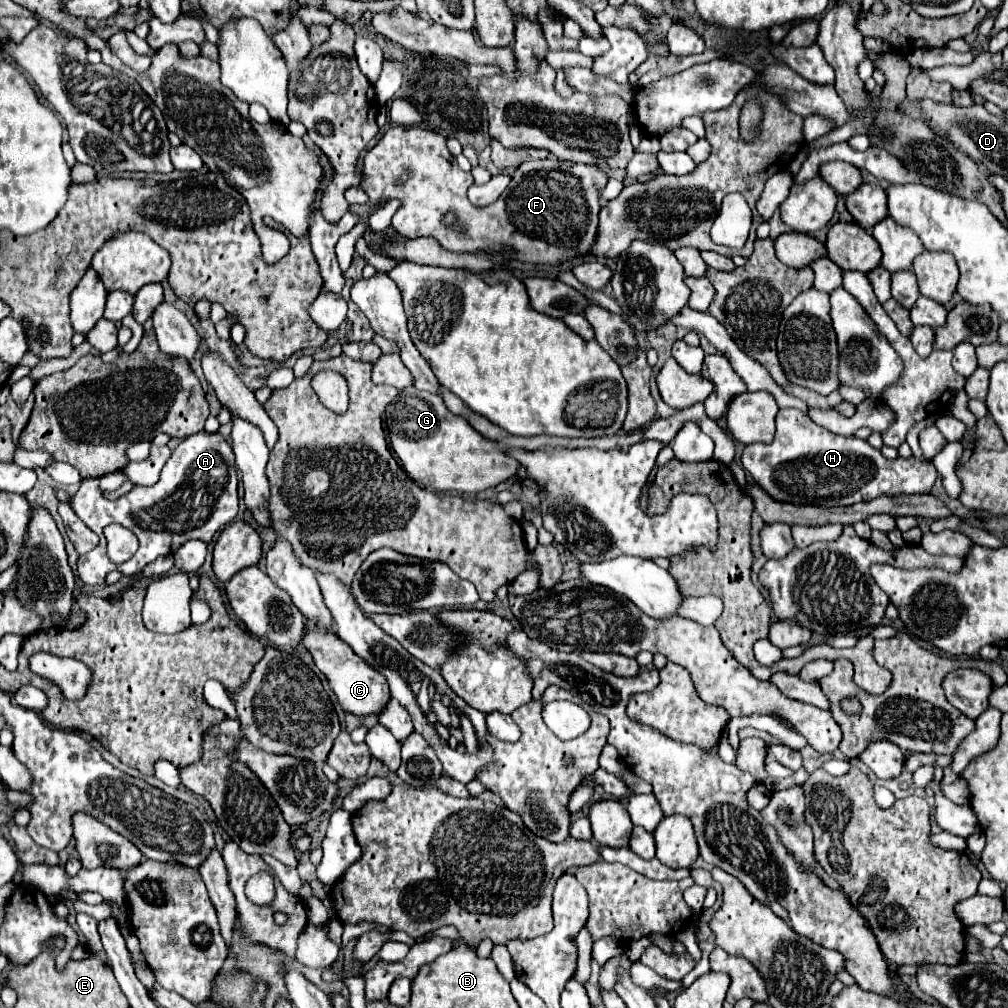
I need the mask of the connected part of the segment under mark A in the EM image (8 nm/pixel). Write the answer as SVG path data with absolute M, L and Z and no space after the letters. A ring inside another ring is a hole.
M198 432L194 436L188 436L186 440L182 440L172 450L172 456L168 458L168 462L162 468L160 480L154 486L138 486L138 484L134 484L134 488L128 494L120 496L118 500L104 498L100 494L96 478L94 480L82 480L80 490L70 500L70 506L80 516L80 520L100 536L100 542L98 542L98 546L92 552L80 556L80 560L78 560L78 578L84 584L88 584L88 586L96 586L96 584L104 584L106 574L112 572L112 570L122 570L124 576L134 576L136 572L140 572L148 562L156 560L158 556L174 554L190 538L196 538L196 540L202 540L202 542L210 542L212 536L218 530L222 530L226 524L230 524L236 518L236 514L238 514L238 490L236 488L238 488L236 464L234 464L234 454L232 454L230 444L224 440L224 436L220 436L220 434L206 434L206 432ZM112 522L124 524L140 540L140 548L138 548L136 556L132 560L124 562L122 566L112 564L108 560L108 556L106 556L106 538L104 538L102 530L104 530L104 526L108 526Z

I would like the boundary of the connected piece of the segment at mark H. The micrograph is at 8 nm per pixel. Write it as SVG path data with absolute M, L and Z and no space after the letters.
M780 410L776 416L776 436L772 444L750 444L742 452L742 466L754 478L754 482L766 490L774 500L790 504L814 502L816 506L850 506L856 502L868 502L878 496L898 494L928 494L936 480L936 468L930 462L922 462L922 468L914 460L886 460L880 450L856 436L838 436L830 430L814 424L810 416L798 410Z

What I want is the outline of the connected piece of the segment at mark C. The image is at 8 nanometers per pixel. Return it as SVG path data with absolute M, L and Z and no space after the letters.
M308 622L302 644L310 650L318 670L324 672L332 692L338 696L340 706L348 714L364 718L364 716L380 716L380 712L386 710L386 704L392 700L386 678L380 672L376 672L374 668L370 668L370 664L366 664L360 656L356 656L352 652L352 648L346 646L346 642L342 642L338 636L334 636L334 632L326 632L326 630L314 626L312 622Z

